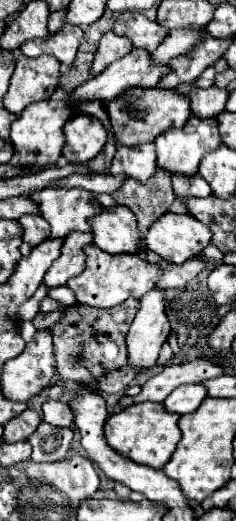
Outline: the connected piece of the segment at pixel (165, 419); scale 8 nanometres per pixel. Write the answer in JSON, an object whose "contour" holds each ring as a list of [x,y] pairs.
{"contour":[[[133,403],[125,409],[121,409],[119,413],[113,413],[107,423],[105,423],[105,439],[107,443],[121,455],[129,457],[131,461],[139,461],[147,467],[153,469],[163,469],[165,463],[171,459],[177,443],[179,443],[179,421],[181,415],[177,413],[169,413],[163,403]]]}

